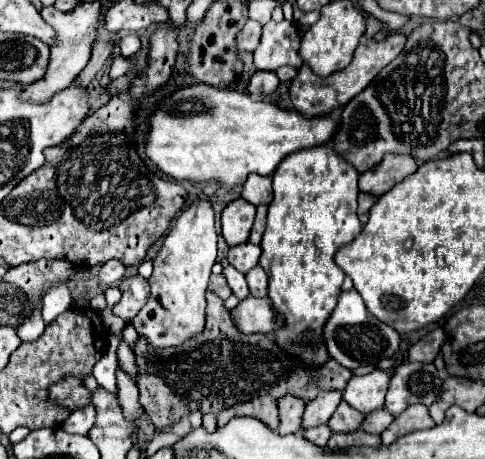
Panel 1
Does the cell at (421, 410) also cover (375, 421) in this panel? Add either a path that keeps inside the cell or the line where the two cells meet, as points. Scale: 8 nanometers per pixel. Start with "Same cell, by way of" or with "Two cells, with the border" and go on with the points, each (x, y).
Two cells, with the border (381, 435), (382, 432), (384, 432), (384, 430), (386, 430), (386, 428), (388, 428), (388, 426), (394, 421), (395, 417)

